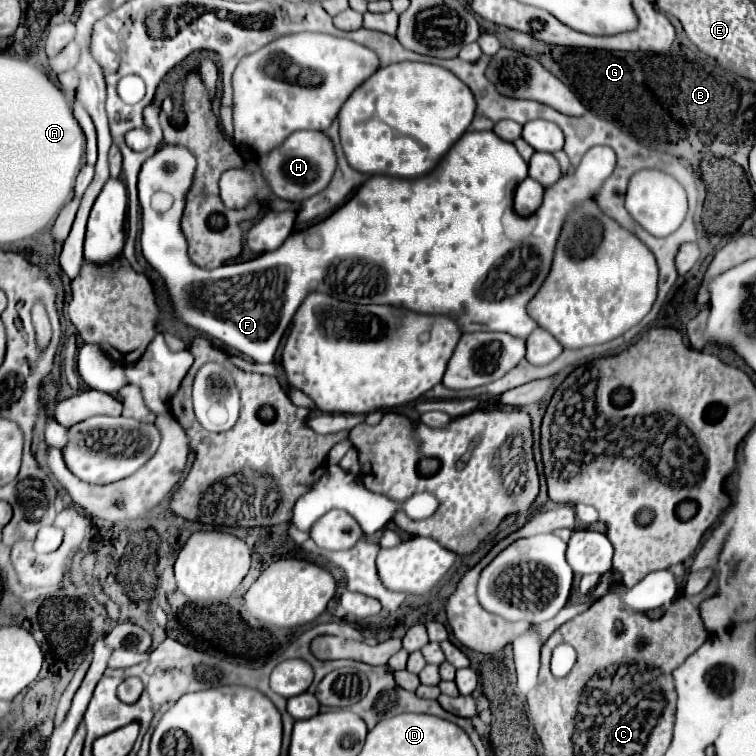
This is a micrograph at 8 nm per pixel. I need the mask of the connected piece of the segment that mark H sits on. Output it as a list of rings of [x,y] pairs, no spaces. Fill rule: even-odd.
[[[298,130],[290,134],[280,148],[274,148],[258,158],[258,166],[262,170],[264,180],[268,182],[270,190],[288,202],[302,202],[320,190],[324,190],[334,174],[336,168],[336,154],[332,142],[322,132],[312,130]]]

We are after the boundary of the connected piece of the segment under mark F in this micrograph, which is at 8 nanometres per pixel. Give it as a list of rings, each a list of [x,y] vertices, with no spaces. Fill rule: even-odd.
[[[466,132],[452,146],[452,150],[444,156],[444,160],[436,166],[436,170],[432,170],[430,174],[426,174],[422,178],[416,178],[416,180],[400,180],[400,178],[392,178],[392,176],[372,176],[372,180],[368,180],[368,184],[364,188],[360,188],[332,216],[328,216],[320,224],[314,224],[314,226],[310,226],[310,228],[306,228],[302,232],[292,234],[276,252],[266,252],[266,254],[262,254],[262,256],[258,256],[254,260],[248,260],[248,262],[222,264],[222,266],[218,266],[214,270],[204,270],[204,268],[198,268],[196,264],[192,264],[192,260],[188,258],[188,244],[186,244],[186,238],[184,238],[182,228],[180,228],[180,218],[182,218],[182,210],[184,210],[184,196],[186,196],[186,192],[188,192],[188,188],[192,184],[194,166],[196,166],[194,156],[182,146],[162,146],[154,156],[150,156],[142,164],[142,170],[140,170],[140,176],[138,176],[138,194],[140,194],[140,208],[142,208],[142,234],[140,234],[142,254],[148,260],[148,264],[162,276],[162,280],[166,284],[166,290],[168,290],[168,296],[170,296],[170,302],[172,302],[174,318],[178,322],[182,322],[186,326],[192,326],[194,330],[202,332],[204,336],[208,336],[212,340],[220,340],[228,348],[234,348],[234,350],[242,352],[244,356],[252,358],[254,362],[270,364],[270,362],[274,362],[276,350],[280,346],[280,340],[282,340],[288,324],[292,322],[298,306],[304,302],[304,298],[310,292],[330,294],[330,296],[334,296],[338,300],[356,302],[356,304],[392,304],[392,306],[402,306],[402,308],[408,308],[408,310],[414,310],[414,312],[420,312],[420,314],[450,314],[456,320],[456,324],[460,326],[460,330],[465,332],[462,334],[472,334],[466,332],[484,330],[484,332],[506,332],[506,334],[512,334],[512,336],[518,336],[518,338],[528,338],[528,334],[532,334],[532,330],[536,330],[538,324],[528,316],[526,308],[528,308],[528,302],[536,296],[536,292],[544,284],[546,276],[550,274],[552,258],[554,258],[554,250],[556,250],[556,242],[560,238],[560,230],[562,230],[564,218],[568,218],[570,210],[574,210],[576,206],[584,204],[584,200],[590,200],[590,198],[596,196],[596,190],[600,190],[600,186],[606,182],[606,178],[612,176],[612,172],[616,168],[616,154],[608,146],[594,146],[594,148],[590,148],[584,154],[580,166],[574,168],[574,172],[562,174],[560,180],[554,186],[546,188],[544,202],[538,208],[538,212],[523,217],[513,210],[513,199],[518,184],[528,176],[528,163],[518,154],[518,150],[516,150],[516,146],[512,142],[504,142],[494,132]]]

